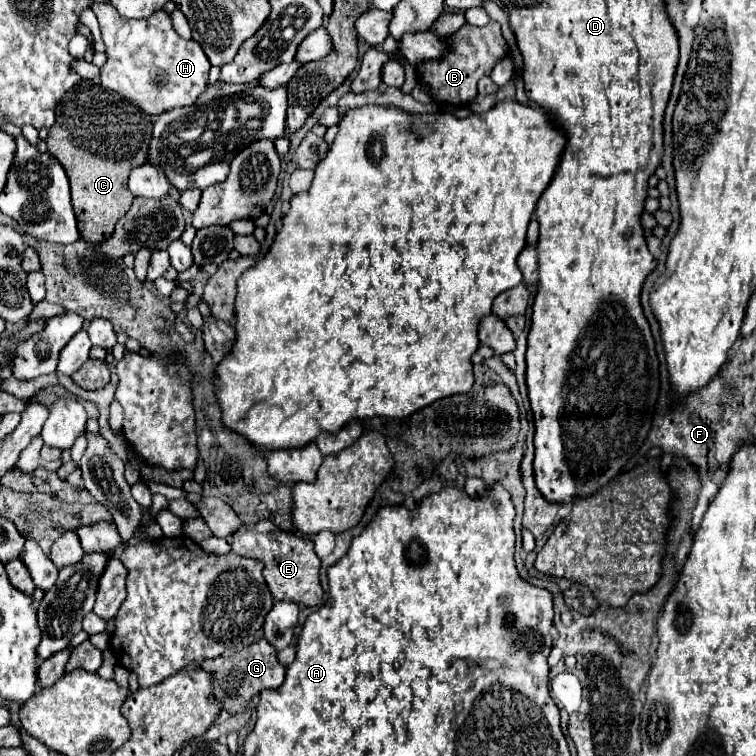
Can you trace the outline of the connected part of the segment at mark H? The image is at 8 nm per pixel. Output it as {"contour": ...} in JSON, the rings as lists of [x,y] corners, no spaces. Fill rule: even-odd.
{"contour":[[[94,3],[92,11],[98,17],[102,41],[106,45],[106,57],[108,59],[106,59],[104,67],[100,69],[100,79],[102,79],[102,85],[108,91],[120,93],[124,99],[132,101],[134,105],[138,105],[142,111],[146,111],[150,115],[160,115],[162,111],[168,111],[168,109],[174,109],[174,107],[192,105],[196,101],[196,97],[206,89],[210,63],[208,63],[202,47],[196,41],[182,39],[174,31],[174,27],[170,23],[170,15],[166,11],[160,9],[146,19],[124,19],[108,3]]]}

